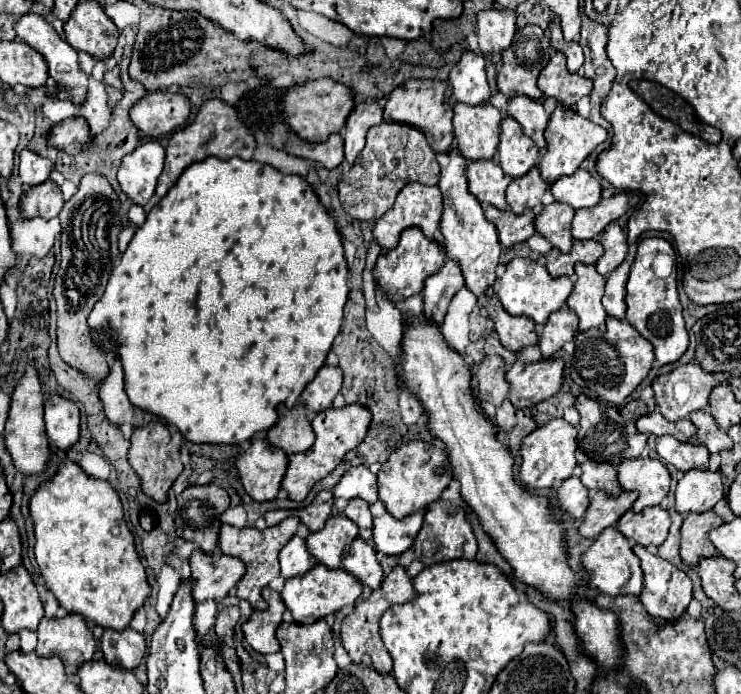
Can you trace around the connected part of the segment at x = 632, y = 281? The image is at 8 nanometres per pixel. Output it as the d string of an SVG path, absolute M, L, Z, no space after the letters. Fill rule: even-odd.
M646 238L638 244L638 252L632 264L626 284L626 320L654 346L656 360L660 364L676 362L688 348L688 332L684 328L682 306L678 300L676 275L673 273L667 278L658 278L653 269L653 261L659 254L669 255L674 259L675 251L670 242L664 238Z

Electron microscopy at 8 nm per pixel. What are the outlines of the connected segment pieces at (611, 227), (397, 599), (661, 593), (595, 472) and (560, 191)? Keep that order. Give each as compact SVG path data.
M610 222L602 234L598 234L596 238L602 246L604 246L604 254L602 258L596 262L596 270L598 274L606 276L608 272L612 272L616 266L622 264L622 260L626 258L626 252L628 252L628 246L626 246L626 234L624 230L616 224L616 222Z
M396 566L382 582L382 586L378 590L374 590L370 594L370 598L366 600L360 600L356 602L354 606L354 612L348 614L344 620L342 620L342 644L344 648L348 650L350 658L354 662L360 662L364 654L368 654L372 658L372 664L378 672L392 672L392 658L388 654L388 650L384 648L382 644L382 638L380 638L380 632L378 632L378 622L382 618L382 614L394 606L394 604L404 604L404 602L410 602L414 600L416 596L416 590L414 590L414 584L412 584L412 578L406 574L406 570L402 566Z
M636 544L632 546L634 554L640 558L640 564L642 564L642 572L644 572L644 590L640 594L640 602L646 606L648 614L650 616L660 616L660 618L666 618L666 620L676 620L682 616L682 612L686 610L686 606L690 604L692 600L692 582L690 578L678 570L676 566L672 566L670 562L666 562L664 558L660 556L654 556L650 554L644 546Z
M588 460L580 468L582 468L580 480L588 490L598 488L598 490L604 490L610 496L618 496L622 492L620 484L616 480L616 468L612 464L606 464L606 462L598 464L594 460Z
M578 168L572 176L564 176L558 178L552 186L550 186L552 196L562 202L572 206L574 210L578 208L592 208L598 204L600 200L600 184L596 178L590 176L590 172Z

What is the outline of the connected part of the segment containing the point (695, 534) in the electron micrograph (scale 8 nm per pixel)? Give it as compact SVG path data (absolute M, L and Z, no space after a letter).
M714 510L686 516L686 520L680 528L680 536L682 536L680 556L686 566L694 568L700 562L700 558L716 554L716 548L710 542L708 532L722 524L724 524L724 520Z

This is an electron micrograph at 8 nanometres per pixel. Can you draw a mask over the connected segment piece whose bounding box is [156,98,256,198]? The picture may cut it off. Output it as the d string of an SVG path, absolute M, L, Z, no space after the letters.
M212 98L212 100L206 100L196 118L184 126L182 130L174 132L170 136L170 142L166 146L166 162L164 162L164 170L158 178L158 186L156 186L156 196L164 196L172 184L178 180L178 176L182 174L184 168L188 168L190 164L194 162L200 162L208 156L216 156L220 160L228 160L232 156L242 156L244 160L250 160L252 158L252 152L256 148L256 142L254 142L254 136L246 130L246 126L242 126L242 148L240 148L240 126L242 122L238 122L238 116L234 114L234 108L218 98Z

